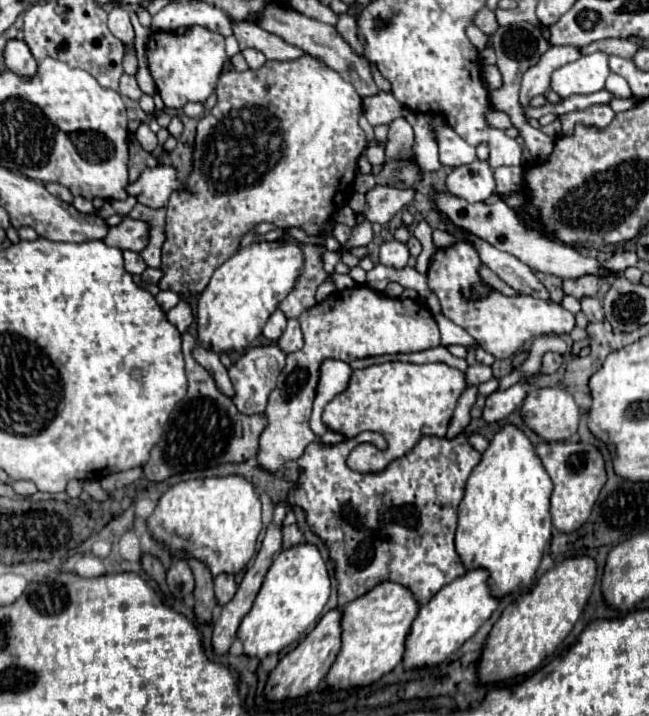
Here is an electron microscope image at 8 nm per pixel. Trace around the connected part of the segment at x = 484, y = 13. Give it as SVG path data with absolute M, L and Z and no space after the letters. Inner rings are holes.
M487 7L483 8L473 17L473 24L475 24L479 30L483 30L487 36L493 36L499 28L494 11Z

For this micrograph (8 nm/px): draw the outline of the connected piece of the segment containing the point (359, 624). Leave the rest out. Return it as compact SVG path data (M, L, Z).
M383 582L365 596L349 602L341 610L341 650L325 676L325 684L331 692L365 688L385 674L389 674L403 658L405 636L419 612L419 604L413 594L395 582Z

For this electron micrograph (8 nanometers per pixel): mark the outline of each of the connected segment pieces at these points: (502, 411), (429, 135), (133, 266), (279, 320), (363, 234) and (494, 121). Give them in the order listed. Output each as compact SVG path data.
M519 382L507 390L497 390L491 396L487 396L487 402L483 408L483 420L491 424L507 418L515 408L521 406L521 402L527 396L527 390L529 390L529 384Z
M411 112L407 116L407 120L413 126L415 138L417 138L417 142L413 146L413 150L415 150L415 162L425 172L439 170L441 168L441 162L439 162L437 142L435 142L435 134L433 134L427 118L421 112Z
M123 250L123 258L125 258L125 270L129 274L141 274L147 268L147 264L141 258L141 254L137 254L137 252Z
M275 310L275 312L269 316L269 320L267 320L265 328L263 328L263 336L269 338L269 340L279 340L279 336L281 336L283 330L285 330L285 324L287 324L287 318L283 316L283 312L281 312L281 310Z
M357 214L357 224L351 228L353 234L349 238L349 242L345 244L345 248L355 248L355 246L367 246L373 238L373 228L371 228L371 222L363 216L363 214Z
M499 110L489 112L489 114L487 114L487 120L489 120L489 124L495 126L495 128L501 128L501 130L511 128L511 120L509 120L509 116L503 114L503 112L499 112Z

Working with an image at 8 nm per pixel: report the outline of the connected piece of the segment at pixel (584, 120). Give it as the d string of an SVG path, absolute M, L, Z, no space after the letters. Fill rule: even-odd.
M601 104L601 106L589 106L587 110L581 110L581 112L563 114L559 118L561 118L561 124L563 124L563 134L571 134L575 124L605 128L613 120L613 116L615 116L615 112L607 104Z

